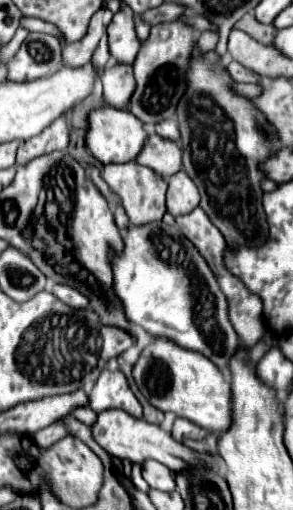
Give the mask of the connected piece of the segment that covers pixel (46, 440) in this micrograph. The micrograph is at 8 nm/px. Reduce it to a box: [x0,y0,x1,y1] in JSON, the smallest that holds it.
[32,421,68,447]

